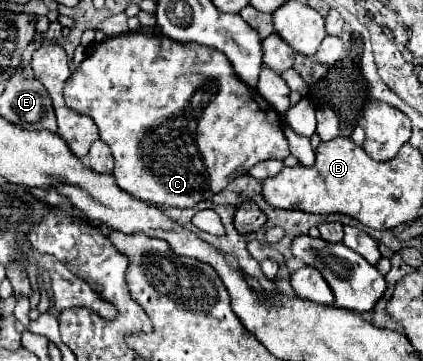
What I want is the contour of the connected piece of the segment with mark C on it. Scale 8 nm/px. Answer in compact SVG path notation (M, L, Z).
M141 32L105 38L65 82L65 102L95 120L101 140L113 152L117 184L131 196L163 208L193 208L257 162L289 156L279 112L257 90L239 82L225 54L211 46L179 44Z

